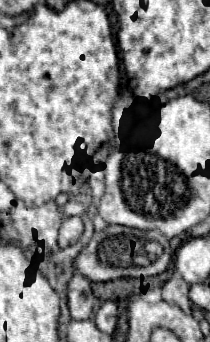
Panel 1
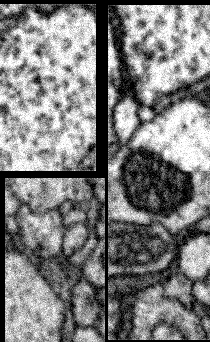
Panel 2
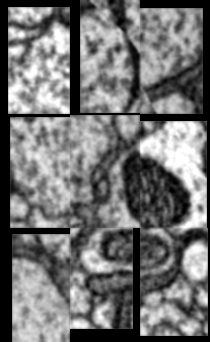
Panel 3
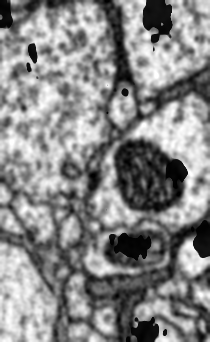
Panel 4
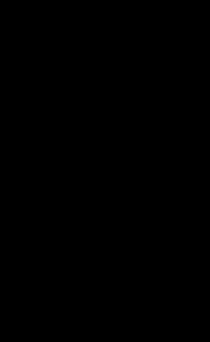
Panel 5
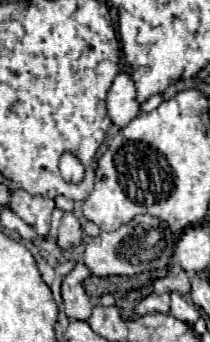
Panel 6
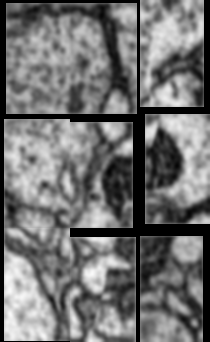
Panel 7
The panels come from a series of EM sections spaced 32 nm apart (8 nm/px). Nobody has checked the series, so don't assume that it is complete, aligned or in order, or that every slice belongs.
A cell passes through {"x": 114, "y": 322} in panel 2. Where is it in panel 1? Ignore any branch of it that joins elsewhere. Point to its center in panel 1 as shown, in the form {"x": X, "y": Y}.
{"x": 106, "y": 318}

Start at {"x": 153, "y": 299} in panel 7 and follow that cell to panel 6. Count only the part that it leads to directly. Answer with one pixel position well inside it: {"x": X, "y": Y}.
{"x": 154, "y": 303}

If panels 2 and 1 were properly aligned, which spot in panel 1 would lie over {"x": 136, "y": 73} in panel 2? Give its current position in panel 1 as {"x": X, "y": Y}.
{"x": 133, "y": 69}

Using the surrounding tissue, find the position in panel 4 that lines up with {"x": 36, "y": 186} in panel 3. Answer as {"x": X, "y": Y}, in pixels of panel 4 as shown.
{"x": 19, "y": 174}

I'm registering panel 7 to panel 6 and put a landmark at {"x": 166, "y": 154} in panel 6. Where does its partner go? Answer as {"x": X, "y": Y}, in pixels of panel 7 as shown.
{"x": 172, "y": 137}

